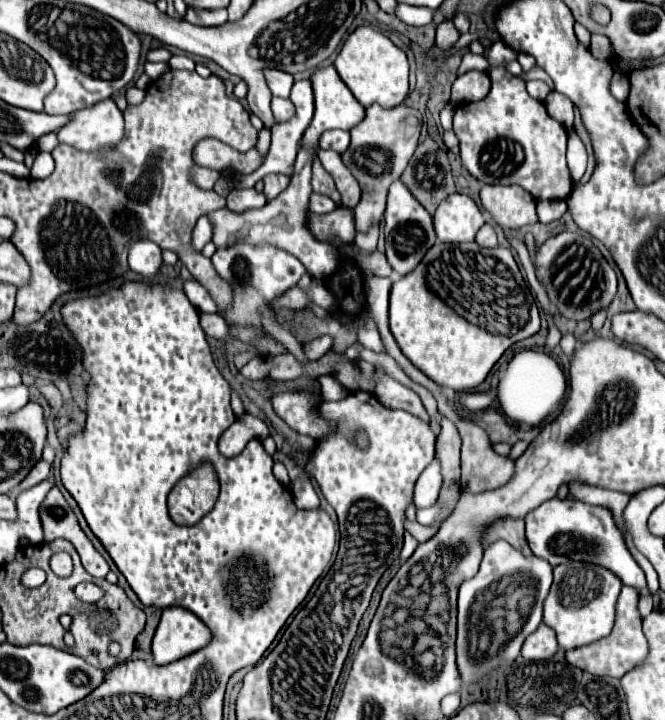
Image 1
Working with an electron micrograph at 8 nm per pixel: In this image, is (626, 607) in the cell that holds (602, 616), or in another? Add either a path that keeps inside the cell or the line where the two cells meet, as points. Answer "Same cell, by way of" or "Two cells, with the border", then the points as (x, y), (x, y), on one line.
Two cells, with the border (565, 652), (603, 639), (603, 637), (607, 637), (611, 633), (615, 624), (617, 601), (624, 586)

